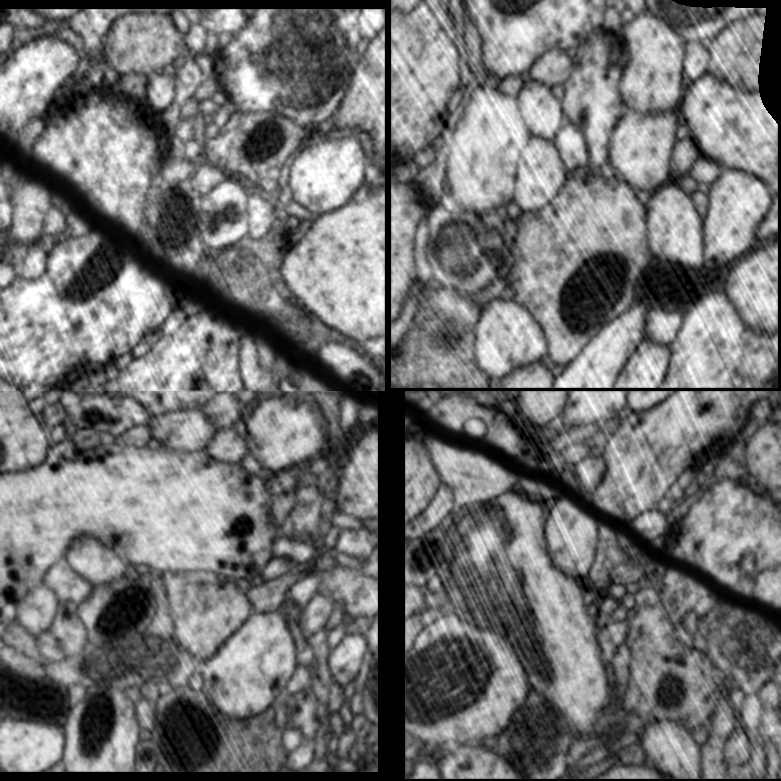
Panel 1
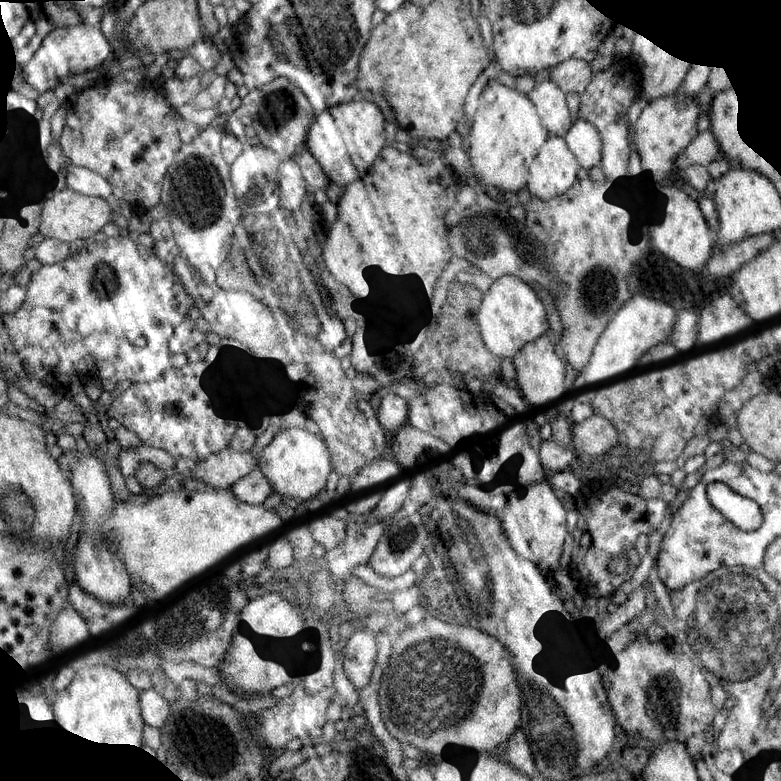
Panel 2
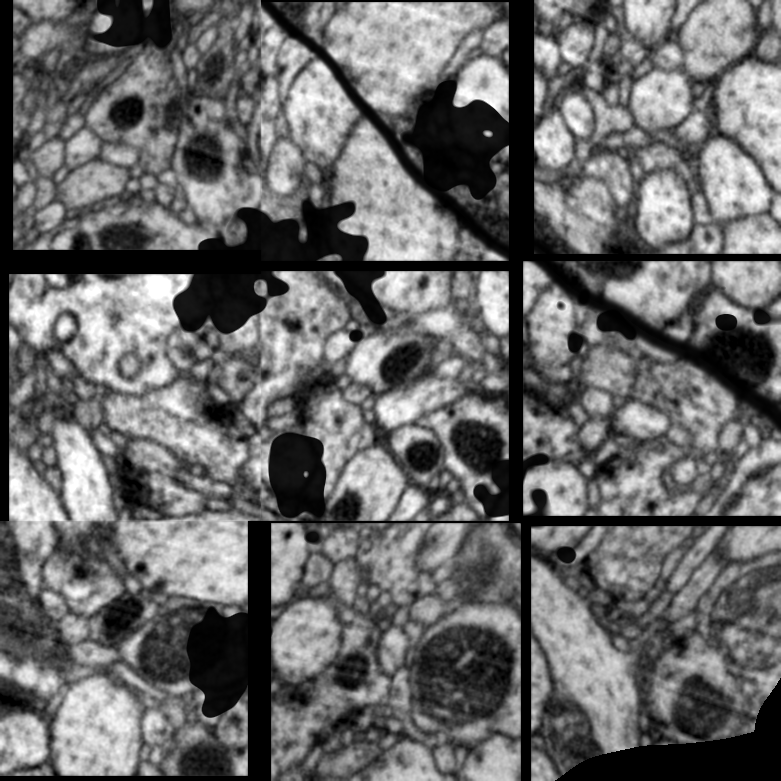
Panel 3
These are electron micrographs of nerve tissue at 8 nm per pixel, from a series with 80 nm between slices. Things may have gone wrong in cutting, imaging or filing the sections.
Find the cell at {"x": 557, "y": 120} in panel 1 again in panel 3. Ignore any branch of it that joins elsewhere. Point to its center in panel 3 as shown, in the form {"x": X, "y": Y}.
{"x": 544, "y": 53}

